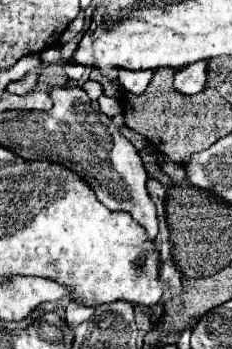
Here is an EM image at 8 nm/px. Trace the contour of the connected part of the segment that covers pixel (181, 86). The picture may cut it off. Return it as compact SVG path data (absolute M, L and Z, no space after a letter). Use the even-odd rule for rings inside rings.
M206 62L188 64L174 74L174 88L180 94L192 96L202 92L204 86L206 86Z

